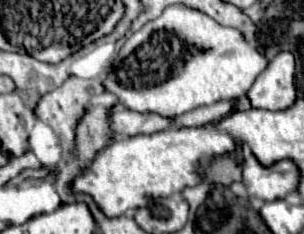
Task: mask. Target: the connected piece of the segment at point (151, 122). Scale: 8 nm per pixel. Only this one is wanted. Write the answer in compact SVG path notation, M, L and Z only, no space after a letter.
M115 105L111 111L111 127L117 135L157 133L169 129L169 125L173 125L173 119L159 117L157 113L135 113L121 105Z

